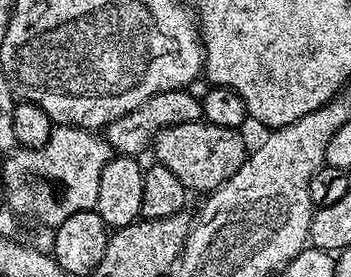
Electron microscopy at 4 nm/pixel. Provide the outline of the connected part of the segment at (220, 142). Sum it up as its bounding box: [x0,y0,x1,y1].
[155,120,250,194]

